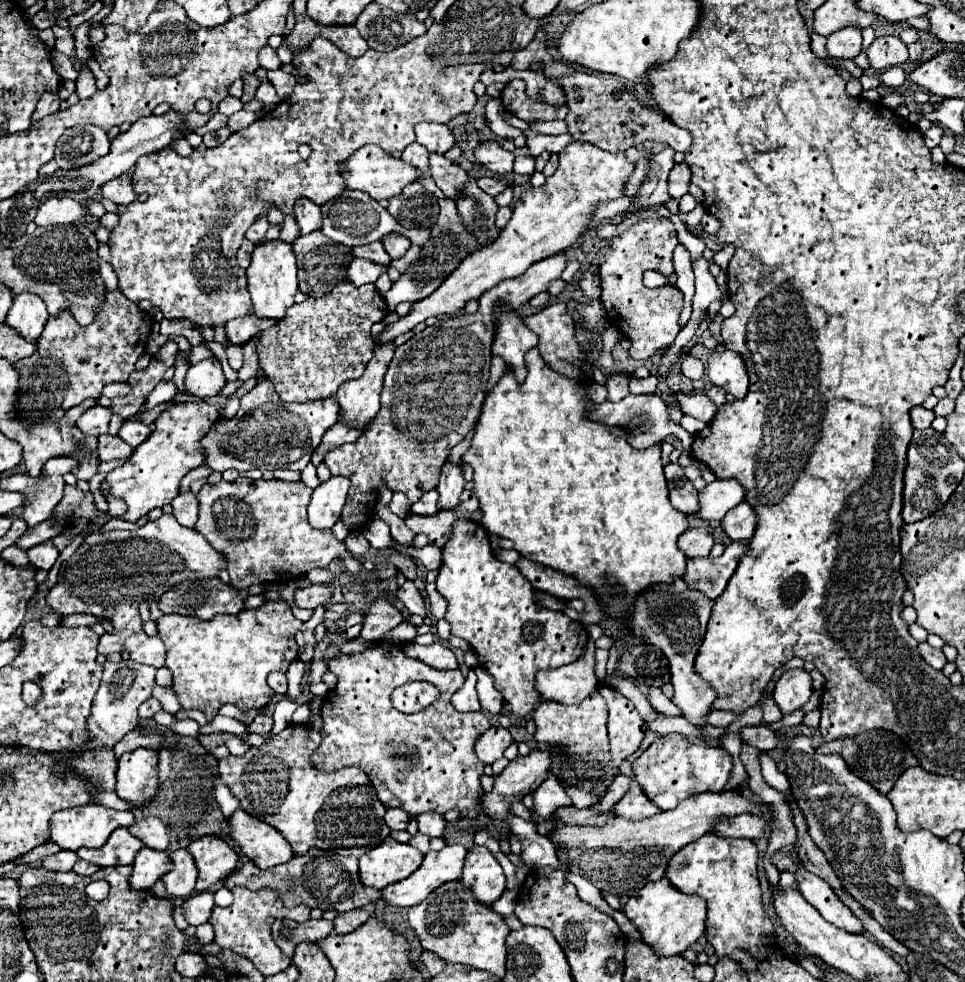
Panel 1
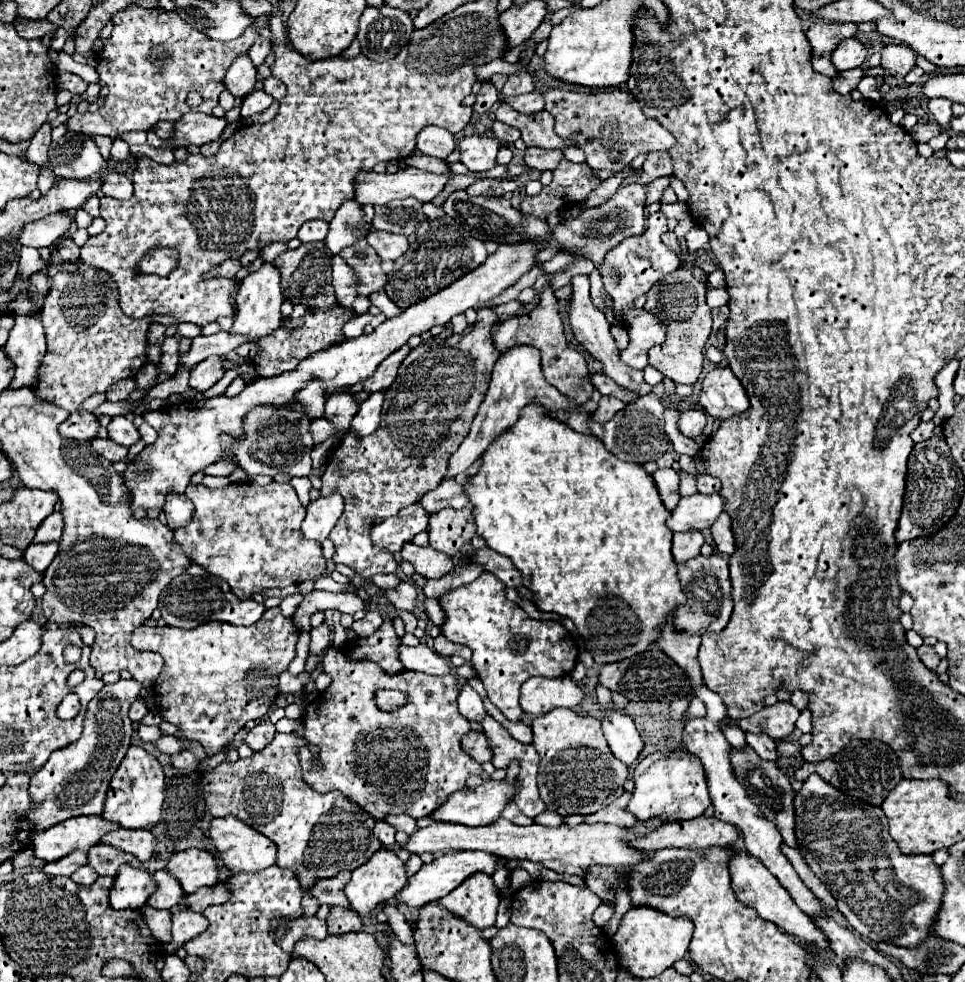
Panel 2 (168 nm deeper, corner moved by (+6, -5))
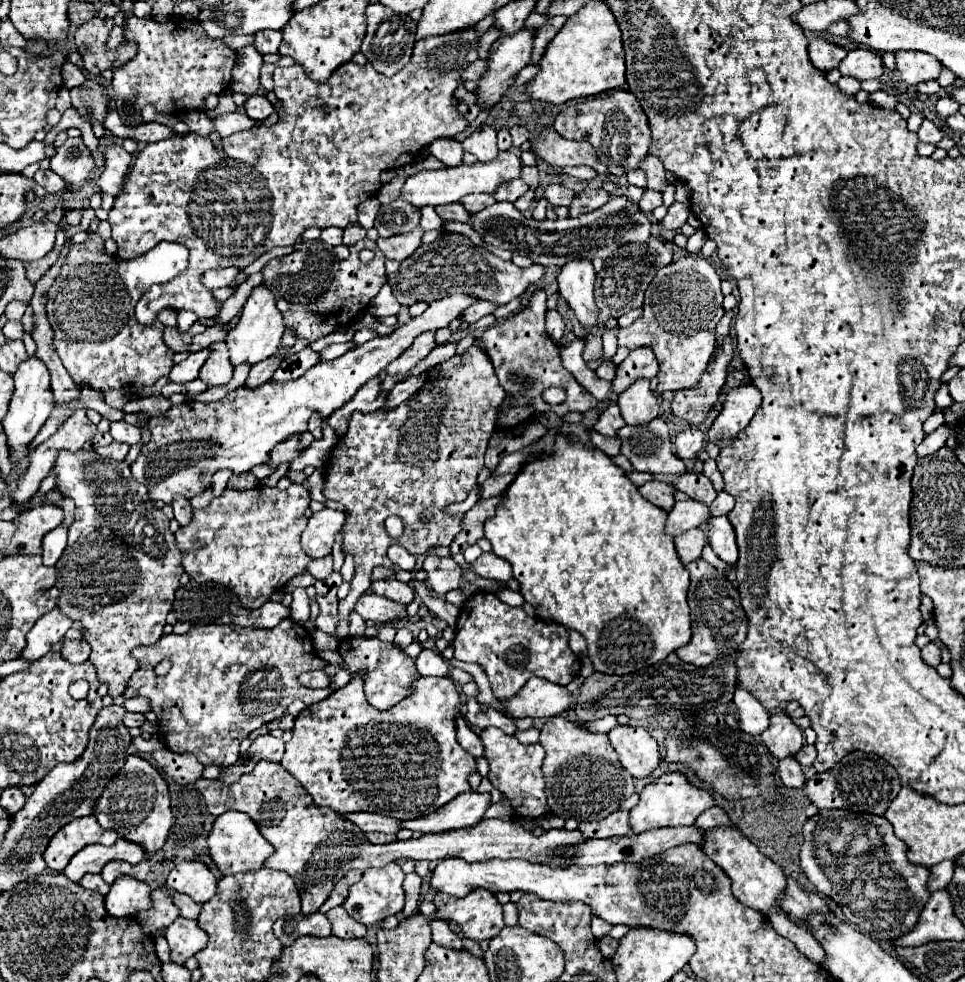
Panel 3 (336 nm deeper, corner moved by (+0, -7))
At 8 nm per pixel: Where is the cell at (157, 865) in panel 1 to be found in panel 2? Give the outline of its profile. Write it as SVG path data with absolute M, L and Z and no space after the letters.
M122 864L110 890L110 906L116 910L142 908L154 890L156 884L148 870L134 868L132 864Z

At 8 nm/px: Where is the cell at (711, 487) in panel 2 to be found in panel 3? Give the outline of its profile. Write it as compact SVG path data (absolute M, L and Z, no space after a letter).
M720 492L716 500L710 504L710 510L712 510L712 516L724 516L732 510L732 506L734 506L734 498L726 492Z

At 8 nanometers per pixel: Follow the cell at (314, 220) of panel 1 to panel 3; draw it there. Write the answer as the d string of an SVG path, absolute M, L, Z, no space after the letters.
M324 228L320 238L324 242L328 242L330 246L338 246L338 244L342 244L342 230L340 228Z

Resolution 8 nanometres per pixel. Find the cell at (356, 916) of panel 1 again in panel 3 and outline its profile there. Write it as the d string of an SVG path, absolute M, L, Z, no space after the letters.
M342 906L332 908L326 916L332 922L334 936L338 936L338 938L364 938L366 936L366 926L356 922L354 918L350 918Z

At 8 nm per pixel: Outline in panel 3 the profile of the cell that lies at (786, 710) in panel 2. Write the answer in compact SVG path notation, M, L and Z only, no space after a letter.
M778 714L770 718L770 728L762 732L762 742L768 746L776 760L792 758L804 746L802 730L792 722L790 716Z

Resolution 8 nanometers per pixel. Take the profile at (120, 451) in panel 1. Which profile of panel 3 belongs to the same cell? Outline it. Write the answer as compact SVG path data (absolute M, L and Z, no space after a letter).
M112 442L112 444L99 447L96 450L102 458L112 458L112 460L124 460L126 454L128 454L128 446L124 444L118 444L118 442Z

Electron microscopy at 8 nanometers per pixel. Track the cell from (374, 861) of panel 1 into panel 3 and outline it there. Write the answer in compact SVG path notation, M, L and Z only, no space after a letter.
M390 862L384 868L370 868L362 874L360 882L350 886L348 898L344 900L342 906L354 920L358 920L364 926L372 926L376 922L382 922L386 916L398 914L404 908L402 880L404 880L404 872L400 870L398 862Z

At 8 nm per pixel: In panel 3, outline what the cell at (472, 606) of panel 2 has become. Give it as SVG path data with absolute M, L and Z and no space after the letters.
M492 592L472 594L462 606L456 626L458 632L452 642L454 658L482 666L496 698L514 696L532 676L566 686L580 672L580 660L568 646L568 628L534 620L522 608L504 604Z

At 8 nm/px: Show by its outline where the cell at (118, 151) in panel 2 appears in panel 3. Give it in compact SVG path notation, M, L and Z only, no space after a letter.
M108 146L104 152L104 172L98 178L102 192L116 196L122 190L122 182L130 170L132 156L122 146Z

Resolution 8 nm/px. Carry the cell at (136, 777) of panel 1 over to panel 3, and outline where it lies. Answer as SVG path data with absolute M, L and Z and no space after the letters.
M126 756L124 766L108 782L108 786L96 800L92 814L104 830L116 830L120 838L142 846L146 858L152 858L154 852L158 852L164 846L172 828L168 784L160 776L160 772L154 766L150 766L144 758Z

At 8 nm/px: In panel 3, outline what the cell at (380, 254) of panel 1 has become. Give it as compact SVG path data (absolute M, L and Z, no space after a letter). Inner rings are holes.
M364 238L350 246L350 256L340 262L340 270L336 272L336 278L332 280L332 286L326 290L324 298L320 298L320 302L310 302L306 308L292 304L290 310L284 312L284 324L300 340L320 340L346 324L350 326L350 322L354 322L366 310L370 300L380 292L384 282L386 282L384 254L380 254L380 248L376 246L376 242ZM364 248L374 252L372 262L368 262L368 264L360 262L360 258L358 258L360 250L364 250Z

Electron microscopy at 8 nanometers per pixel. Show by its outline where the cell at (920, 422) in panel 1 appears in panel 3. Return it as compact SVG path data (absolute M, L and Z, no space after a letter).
M942 424L936 432L928 434L928 436L920 442L920 446L918 446L918 450L916 450L918 456L922 458L922 456L930 456L930 454L934 454L936 450L940 450L940 448L944 446L946 438L948 438L948 426Z

